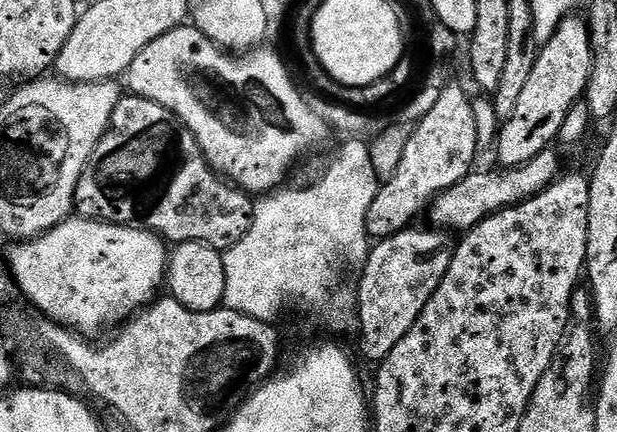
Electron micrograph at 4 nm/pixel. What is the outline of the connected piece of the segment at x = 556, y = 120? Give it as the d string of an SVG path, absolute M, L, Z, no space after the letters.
M570 16L562 22L558 30L545 45L540 47L535 68L531 68L531 76L527 80L523 93L519 95L515 113L500 127L501 135L497 138L497 158L502 167L512 168L525 166L527 160L539 156L539 152L550 149L557 142L559 128L563 128L563 120L567 120L567 112L576 102L582 101L593 67L593 49L589 39L589 23L584 17Z

